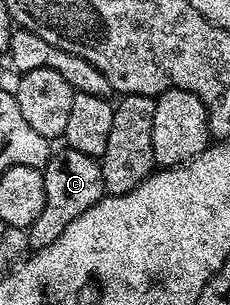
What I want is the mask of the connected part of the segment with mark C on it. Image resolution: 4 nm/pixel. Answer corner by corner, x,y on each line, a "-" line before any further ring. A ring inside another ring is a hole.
62,146
51,155
50,161
42,169
44,178
44,210
40,210
40,218
32,222
28,229
28,242
31,249
52,246
56,238
64,236
64,230
71,222
76,222
84,210
97,204
104,195
102,187
102,166
95,157
80,154
80,150

